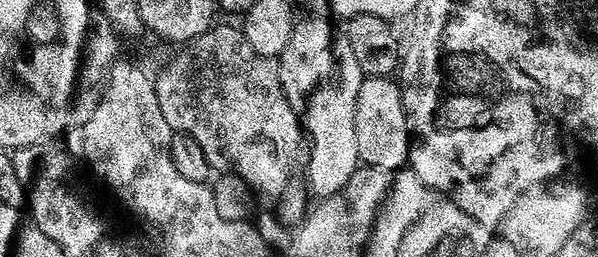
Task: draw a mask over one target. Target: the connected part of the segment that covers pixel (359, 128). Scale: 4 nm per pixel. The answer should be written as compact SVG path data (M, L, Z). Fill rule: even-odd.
M362 77L359 84L359 100L355 100L355 140L359 144L359 159L366 166L374 166L375 168L396 172L408 163L409 125L405 119L400 85L392 77Z

